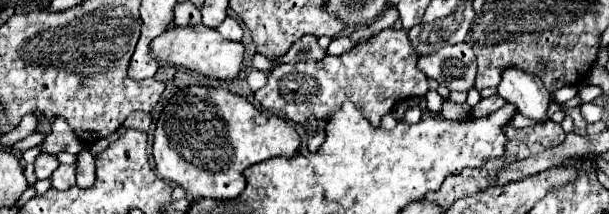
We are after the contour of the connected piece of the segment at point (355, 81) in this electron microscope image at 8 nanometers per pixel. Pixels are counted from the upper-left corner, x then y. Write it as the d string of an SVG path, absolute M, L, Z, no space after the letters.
M384 29L368 41L354 45L340 57L324 57L320 61L286 63L268 73L268 83L254 93L256 101L268 111L286 115L290 121L302 127L310 125L310 115L318 119L318 131L308 135L308 149L316 153L326 139L324 119L338 111L344 101L352 101L372 127L380 125L380 119L388 115L394 103L406 97L424 97L428 91L428 77L416 67L418 53L408 41L406 31Z

